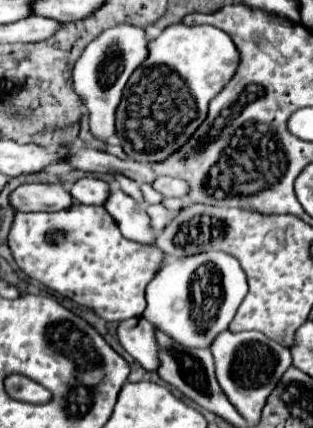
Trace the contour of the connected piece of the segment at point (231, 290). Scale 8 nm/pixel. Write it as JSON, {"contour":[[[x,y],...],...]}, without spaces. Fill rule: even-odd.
{"contour":[[[221,250],[193,254],[173,260],[149,282],[143,318],[187,348],[207,348],[217,334],[227,330],[245,294],[247,280],[237,258]]]}

